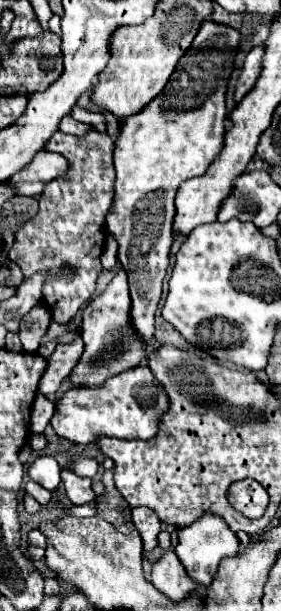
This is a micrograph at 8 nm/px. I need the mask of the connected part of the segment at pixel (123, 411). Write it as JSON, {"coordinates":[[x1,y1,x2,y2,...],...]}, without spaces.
{"coordinates":[[137,366,117,378,109,378,109,382,97,390,67,390,57,402,51,426,61,438,77,444,89,444,101,436,119,440,149,440,157,436,161,416,167,410,169,396,163,384,153,376,149,366]]}

